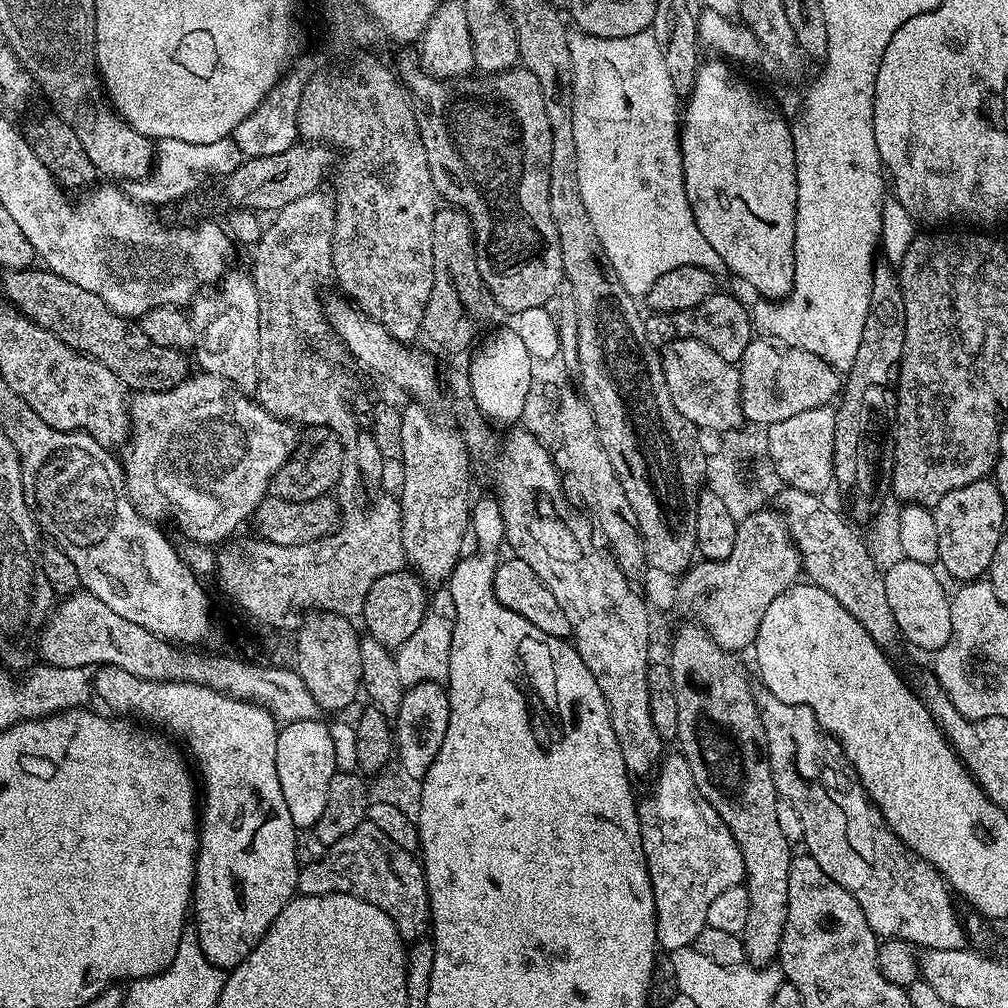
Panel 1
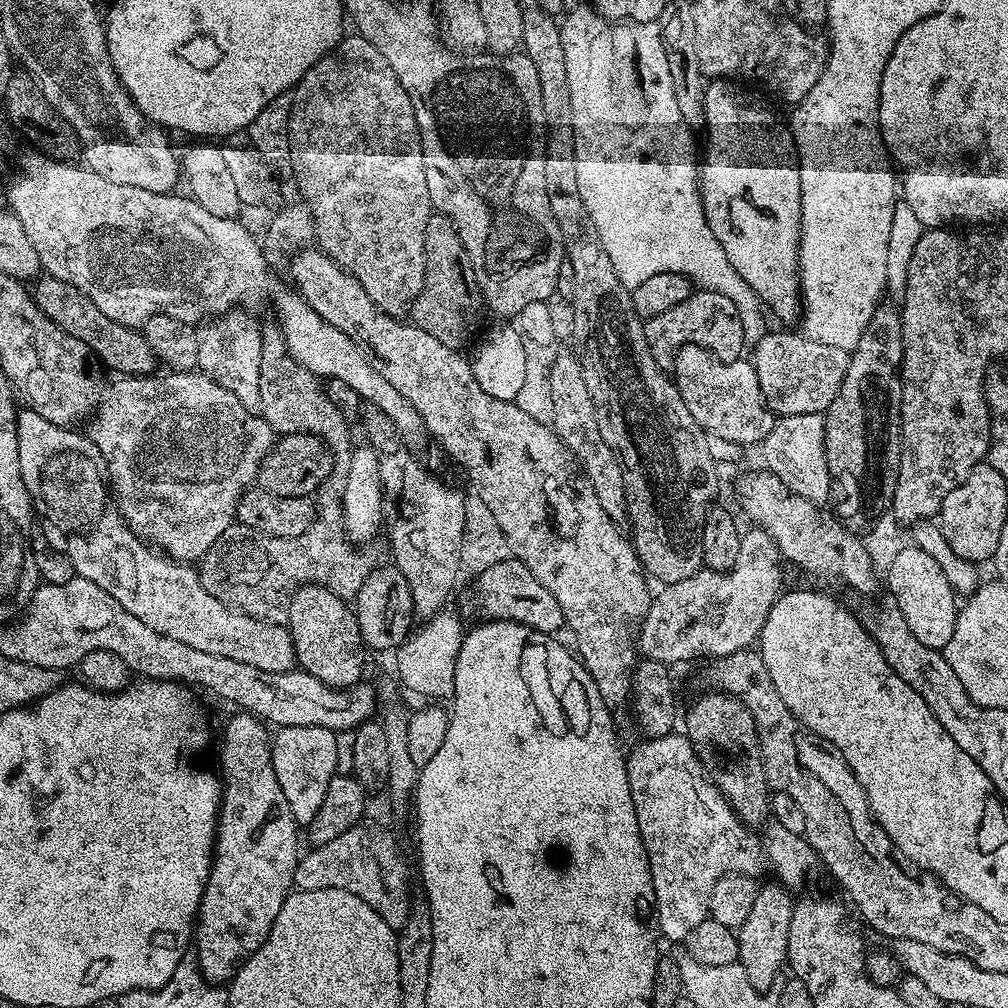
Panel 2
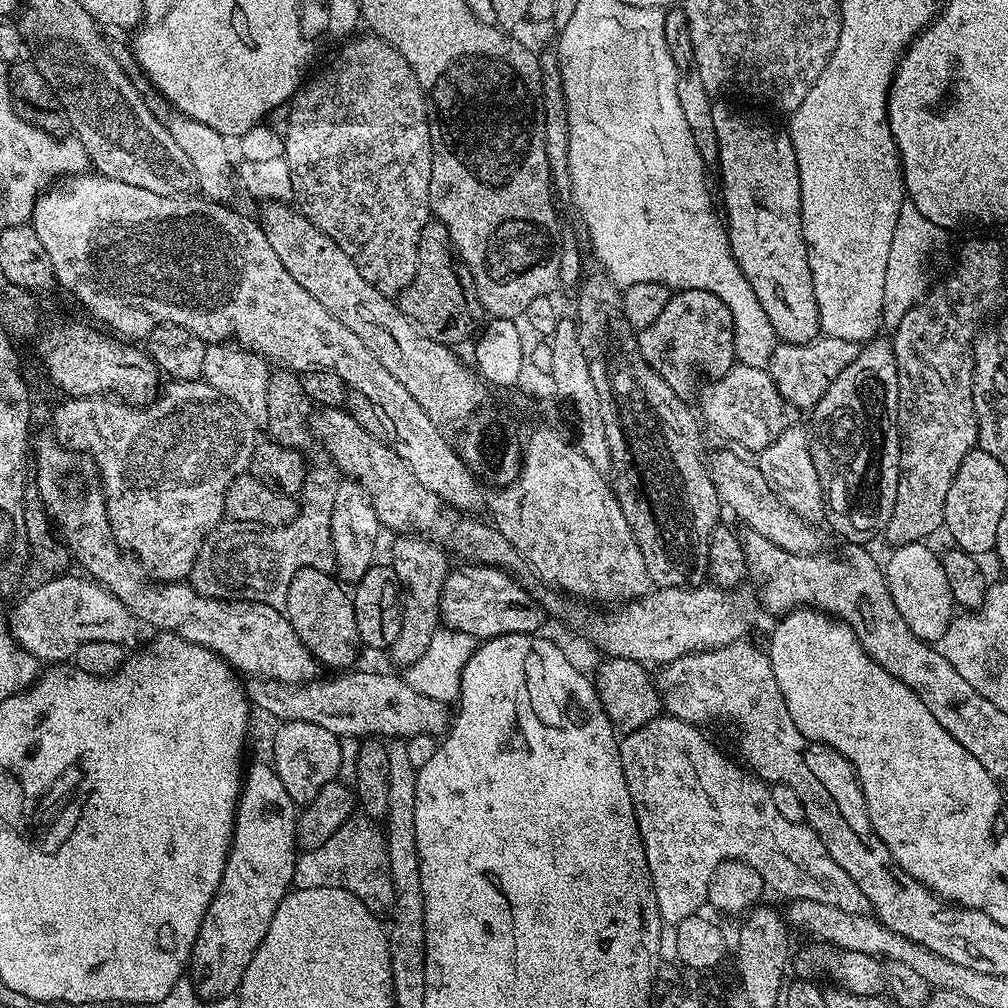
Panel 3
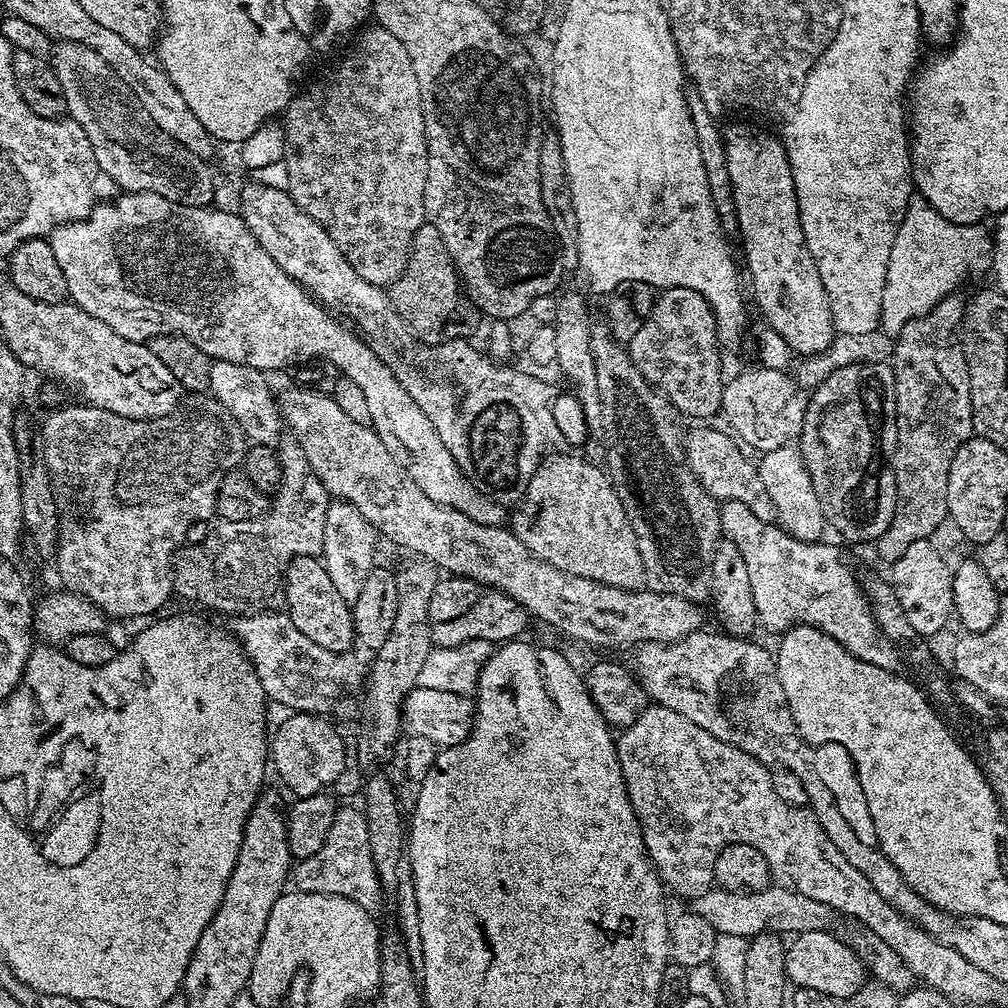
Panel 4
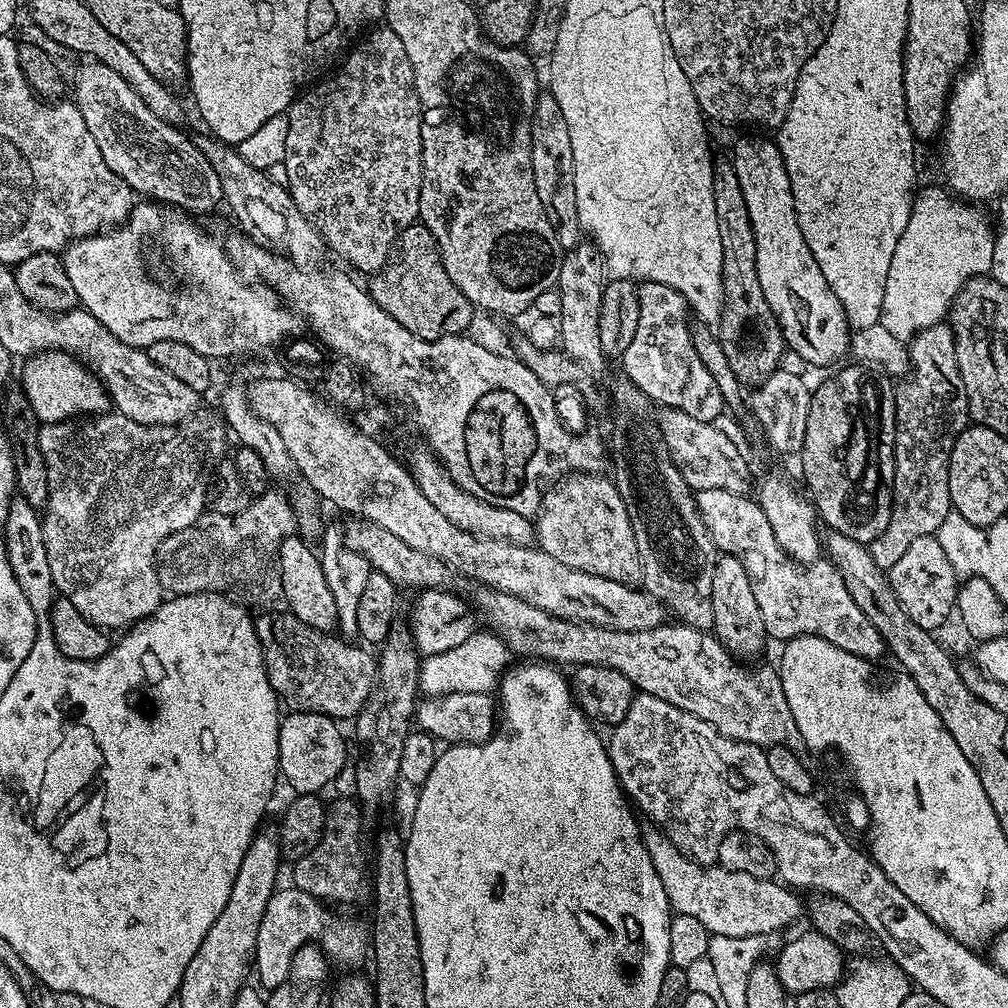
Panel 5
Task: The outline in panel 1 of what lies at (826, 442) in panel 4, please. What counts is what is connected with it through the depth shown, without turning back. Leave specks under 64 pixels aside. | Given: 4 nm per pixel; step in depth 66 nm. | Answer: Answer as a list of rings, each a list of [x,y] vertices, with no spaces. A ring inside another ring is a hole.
[[[887,262],[880,263],[872,270],[870,310],[866,314],[866,326],[862,326],[858,354],[842,384],[834,426],[834,480],[848,495],[853,521],[871,521],[892,486],[892,430],[896,422],[894,377],[906,338],[906,306],[897,269]]]

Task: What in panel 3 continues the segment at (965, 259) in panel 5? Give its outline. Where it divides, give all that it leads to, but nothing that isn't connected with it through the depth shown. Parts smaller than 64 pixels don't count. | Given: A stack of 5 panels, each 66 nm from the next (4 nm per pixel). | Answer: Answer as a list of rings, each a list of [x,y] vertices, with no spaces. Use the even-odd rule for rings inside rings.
[[[904,199],[898,214],[898,226],[890,241],[890,258],[886,258],[886,286],[882,290],[882,324],[885,329],[896,329],[898,322],[902,322],[902,318],[906,318],[913,306],[928,293],[928,259],[936,248],[939,236],[942,236],[941,229],[930,222],[930,218],[926,218],[912,200]]]

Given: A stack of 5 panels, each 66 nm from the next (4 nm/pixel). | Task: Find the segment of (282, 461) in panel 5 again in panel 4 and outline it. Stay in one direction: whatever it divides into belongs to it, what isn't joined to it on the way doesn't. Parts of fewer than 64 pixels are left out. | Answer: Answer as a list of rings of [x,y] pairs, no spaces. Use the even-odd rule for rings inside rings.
[[[212,360],[208,392],[215,400],[222,402],[226,410],[230,410],[230,414],[236,419],[238,426],[242,426],[245,437],[252,444],[276,446],[281,440],[282,417],[277,397],[274,392],[272,396],[271,390],[268,389],[268,380],[269,377],[257,368],[238,362]]]

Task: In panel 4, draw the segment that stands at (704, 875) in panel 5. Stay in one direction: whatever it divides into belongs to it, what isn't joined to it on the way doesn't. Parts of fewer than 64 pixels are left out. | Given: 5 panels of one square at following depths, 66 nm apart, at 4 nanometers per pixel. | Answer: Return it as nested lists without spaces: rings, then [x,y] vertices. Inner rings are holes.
[[[719,886],[709,887],[695,897],[694,910],[714,930],[722,936],[756,936],[759,932],[775,932],[777,934],[795,934],[810,930],[829,931],[833,927],[834,913],[830,906],[817,902],[815,898],[806,898],[806,894],[798,894],[794,890],[786,890],[769,886],[761,892],[729,892]]]

